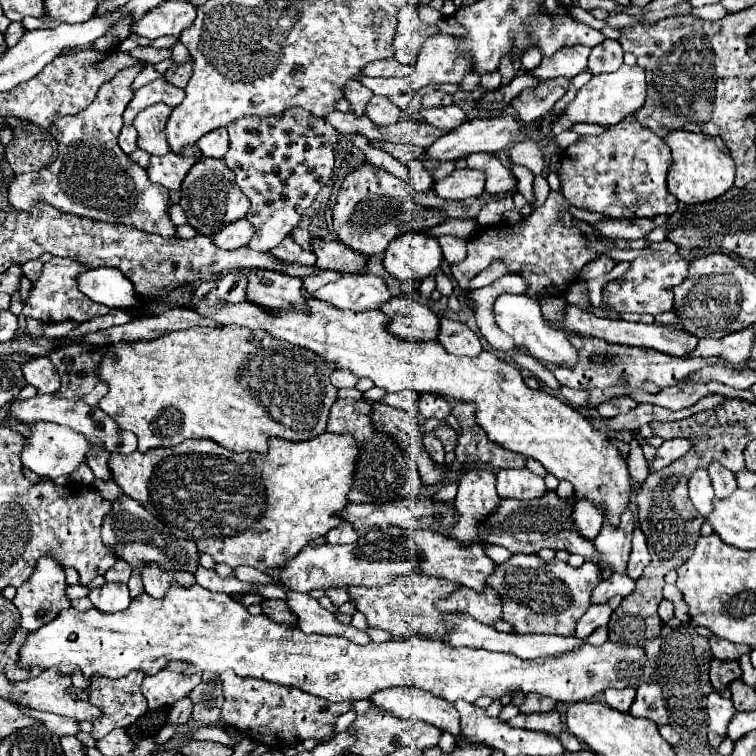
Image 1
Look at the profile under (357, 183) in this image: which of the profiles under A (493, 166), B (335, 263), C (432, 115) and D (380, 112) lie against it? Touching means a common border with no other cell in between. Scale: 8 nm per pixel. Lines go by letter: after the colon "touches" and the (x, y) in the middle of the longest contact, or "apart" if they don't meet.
A: apart
B: touches (352, 248)
C: apart
D: apart

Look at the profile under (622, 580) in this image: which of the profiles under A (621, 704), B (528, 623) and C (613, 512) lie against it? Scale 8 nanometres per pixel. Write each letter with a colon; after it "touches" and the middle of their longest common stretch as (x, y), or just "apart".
A: apart
B: touches (592, 591)
C: apart

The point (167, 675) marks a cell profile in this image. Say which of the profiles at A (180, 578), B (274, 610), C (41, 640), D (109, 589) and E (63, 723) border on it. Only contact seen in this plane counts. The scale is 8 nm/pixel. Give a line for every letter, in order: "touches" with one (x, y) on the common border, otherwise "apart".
A: apart
B: apart
C: touches (183, 670)
D: apart
E: apart

